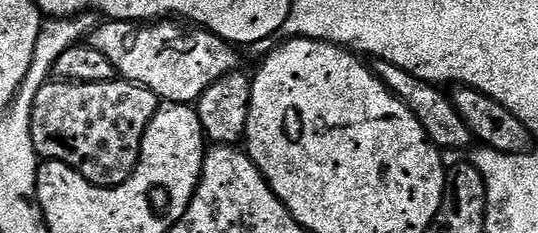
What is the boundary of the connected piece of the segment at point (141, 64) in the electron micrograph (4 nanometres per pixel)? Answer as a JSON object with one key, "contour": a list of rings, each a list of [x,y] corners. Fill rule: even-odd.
{"contour":[[[106,19],[101,22],[103,25],[95,24],[91,28],[88,44],[108,55],[108,63],[116,67],[121,80],[143,85],[163,102],[189,105],[197,102],[204,90],[216,83],[216,79],[239,68],[239,50],[208,29],[191,27],[186,23],[173,25],[172,22],[170,19],[157,23]]]}

